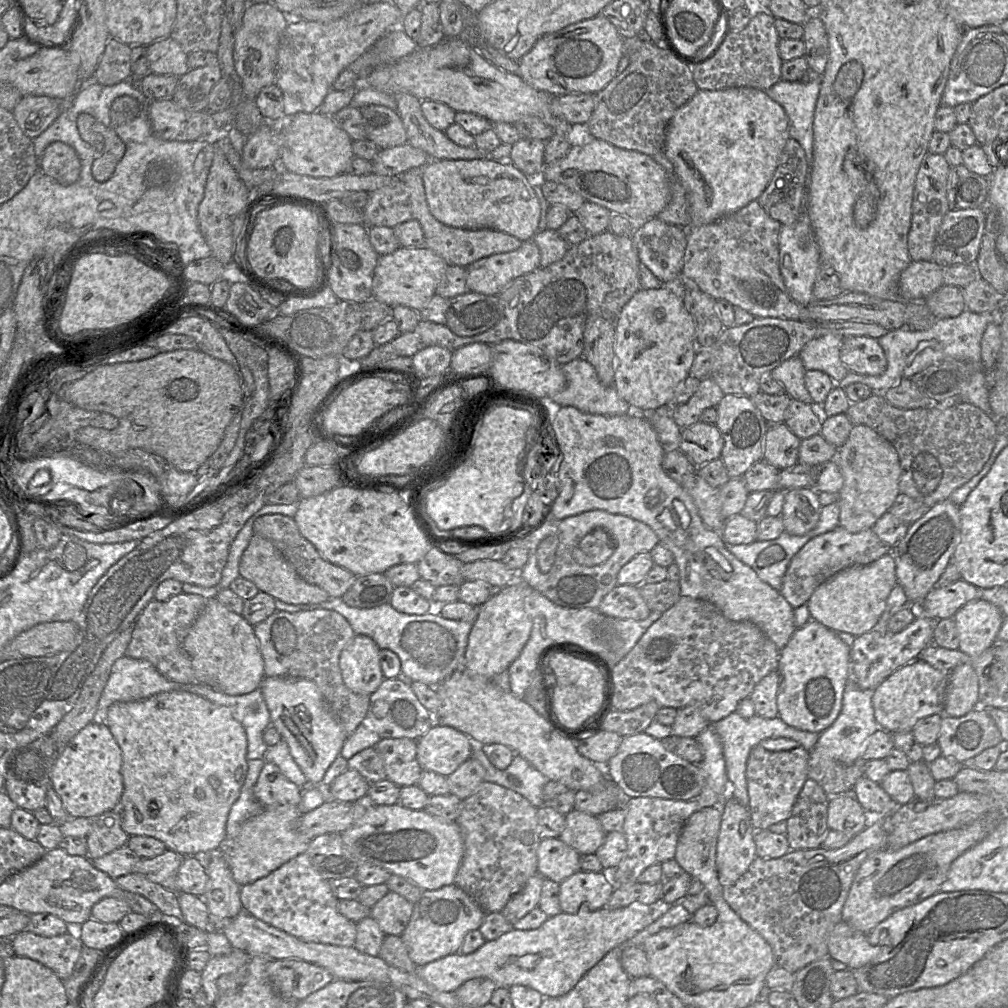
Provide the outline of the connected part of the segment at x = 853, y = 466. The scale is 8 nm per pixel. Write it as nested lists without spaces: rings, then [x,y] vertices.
[[[863,424],[853,425],[848,439],[838,449],[836,461],[844,479],[837,494],[839,526],[851,533],[872,528],[900,493],[901,467],[895,447],[872,428]]]

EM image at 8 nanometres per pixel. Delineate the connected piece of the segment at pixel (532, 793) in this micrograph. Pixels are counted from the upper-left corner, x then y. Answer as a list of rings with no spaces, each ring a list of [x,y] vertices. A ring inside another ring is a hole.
[[[475,745],[470,758],[484,767],[485,782],[496,783],[519,793],[536,808],[545,804],[543,788],[550,780],[520,755],[515,754],[511,764],[504,770],[497,769],[489,761],[481,746]]]

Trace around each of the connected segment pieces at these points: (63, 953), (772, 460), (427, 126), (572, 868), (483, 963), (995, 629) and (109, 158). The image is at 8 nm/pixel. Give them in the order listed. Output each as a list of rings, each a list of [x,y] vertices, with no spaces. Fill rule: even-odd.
[[[25,929],[12,937],[12,947],[15,955],[36,960],[65,980],[71,976],[83,944],[76,932],[45,937]]]
[[[784,422],[769,424],[764,440],[763,459],[778,470],[798,463],[801,439]]]
[[[408,93],[393,95],[407,134],[407,143],[423,150],[430,159],[471,160],[485,155],[474,146],[463,147],[450,140],[445,131],[434,128],[424,117],[422,101]]]
[[[559,837],[542,839],[537,849],[537,858],[537,872],[559,884],[581,870],[581,854]]]
[[[659,899],[650,905],[630,904],[619,909],[602,908],[577,914],[561,912],[549,917],[537,929],[513,928],[495,940],[486,941],[471,954],[450,954],[417,966],[414,972],[444,992],[454,992],[464,982],[474,978],[488,978],[498,987],[523,985],[537,990],[544,997],[562,996],[572,990],[609,951],[652,924],[670,907],[670,904]]]
[[[984,599],[968,602],[952,618],[959,637],[958,649],[971,658],[996,643],[1003,621],[999,608]]]
[[[90,114],[77,118],[77,128],[82,139],[95,148],[92,175],[98,182],[107,181],[125,153],[125,144],[112,128],[104,126]]]

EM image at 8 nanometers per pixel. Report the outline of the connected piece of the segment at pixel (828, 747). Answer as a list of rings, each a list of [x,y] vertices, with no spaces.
[[[850,679],[843,694],[839,716],[829,728],[819,734],[816,746],[821,747],[831,758],[845,765],[862,761],[870,736],[879,729],[872,705],[873,693],[874,690],[863,690],[853,679]]]

